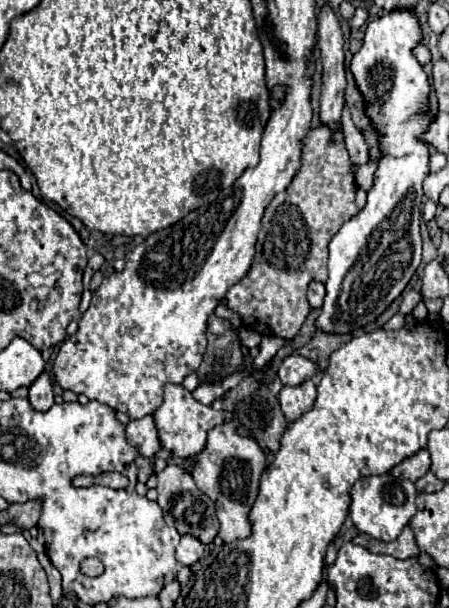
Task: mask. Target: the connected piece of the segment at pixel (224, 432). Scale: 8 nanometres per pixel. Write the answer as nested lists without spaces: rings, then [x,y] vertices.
[[[224,424],[216,426],[214,430],[208,432],[208,444],[206,448],[194,456],[196,466],[192,472],[192,478],[196,480],[196,486],[214,502],[218,520],[220,520],[220,532],[218,536],[224,542],[234,542],[248,538],[252,532],[248,512],[258,496],[258,484],[260,476],[266,470],[266,456],[258,442],[254,438],[238,436],[234,432],[236,424]]]

